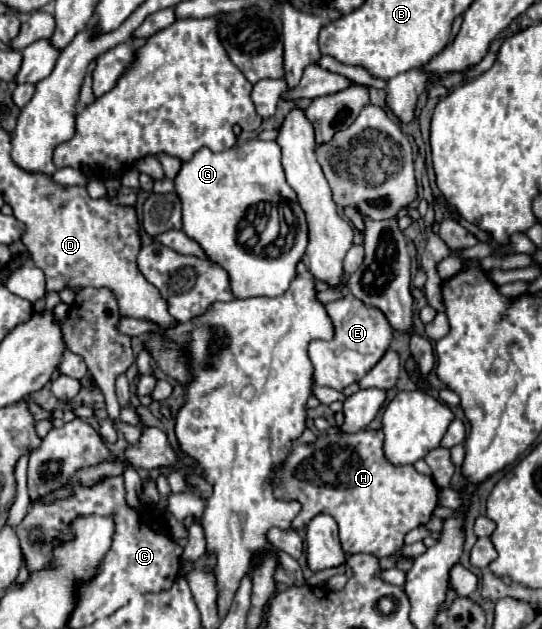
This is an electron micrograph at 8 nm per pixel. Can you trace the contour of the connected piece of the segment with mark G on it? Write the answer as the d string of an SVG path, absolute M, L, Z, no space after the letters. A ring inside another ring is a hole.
M252 140L242 146L234 146L224 152L212 152L200 148L192 160L182 162L180 172L174 178L174 188L182 200L182 230L188 238L196 240L212 262L222 266L232 284L236 298L252 296L280 296L288 290L296 276L296 264L302 260L308 244L308 232L304 214L298 206L296 192L290 188L280 162L280 146L276 142ZM290 200L290 210L296 214L294 244L284 248L284 254L276 258L256 256L247 250L240 250L237 241L240 218L244 218L250 206L259 202L280 202Z

